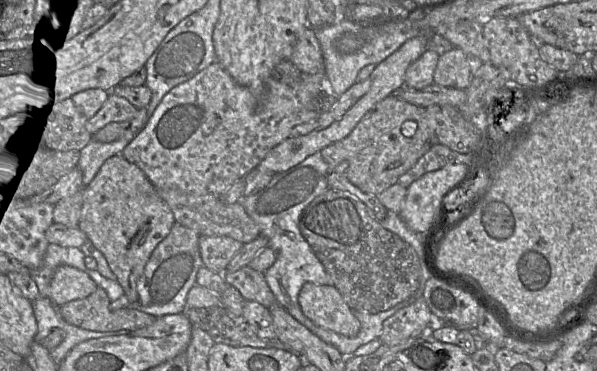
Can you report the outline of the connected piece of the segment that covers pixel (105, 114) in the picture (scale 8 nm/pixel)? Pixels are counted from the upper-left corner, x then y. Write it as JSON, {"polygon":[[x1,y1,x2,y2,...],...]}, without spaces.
{"polygon":[[109,93,106,102,93,117,86,121,85,127,93,135,109,123,123,122,134,118,138,110,127,99]]}

